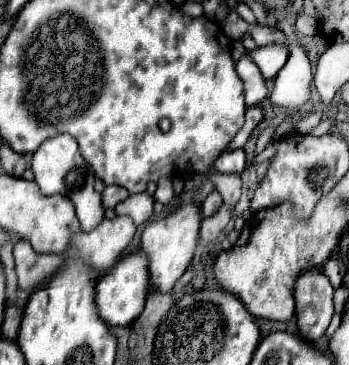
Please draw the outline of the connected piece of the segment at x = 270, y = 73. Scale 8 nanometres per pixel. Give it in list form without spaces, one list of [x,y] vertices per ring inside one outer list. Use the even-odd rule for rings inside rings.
[[[280,44],[260,46],[256,50],[250,50],[248,54],[258,64],[260,72],[266,80],[272,80],[288,60],[288,48],[280,46]]]

